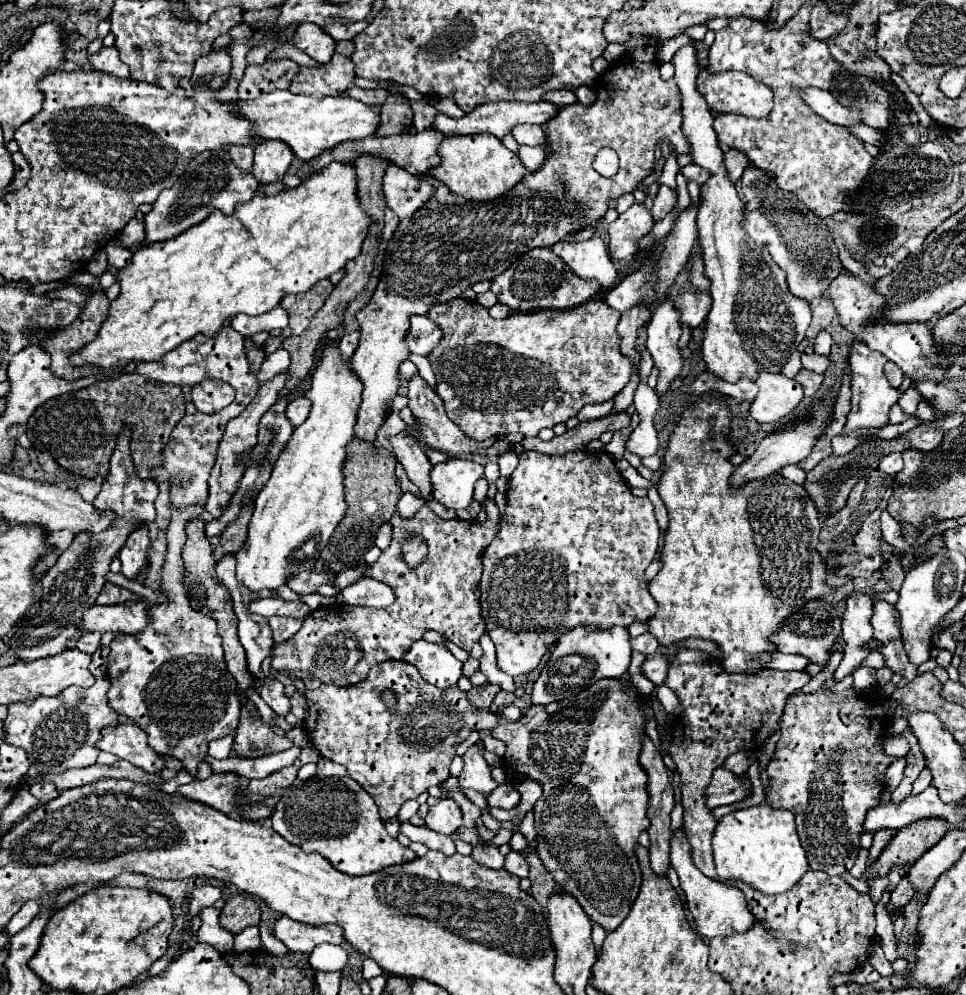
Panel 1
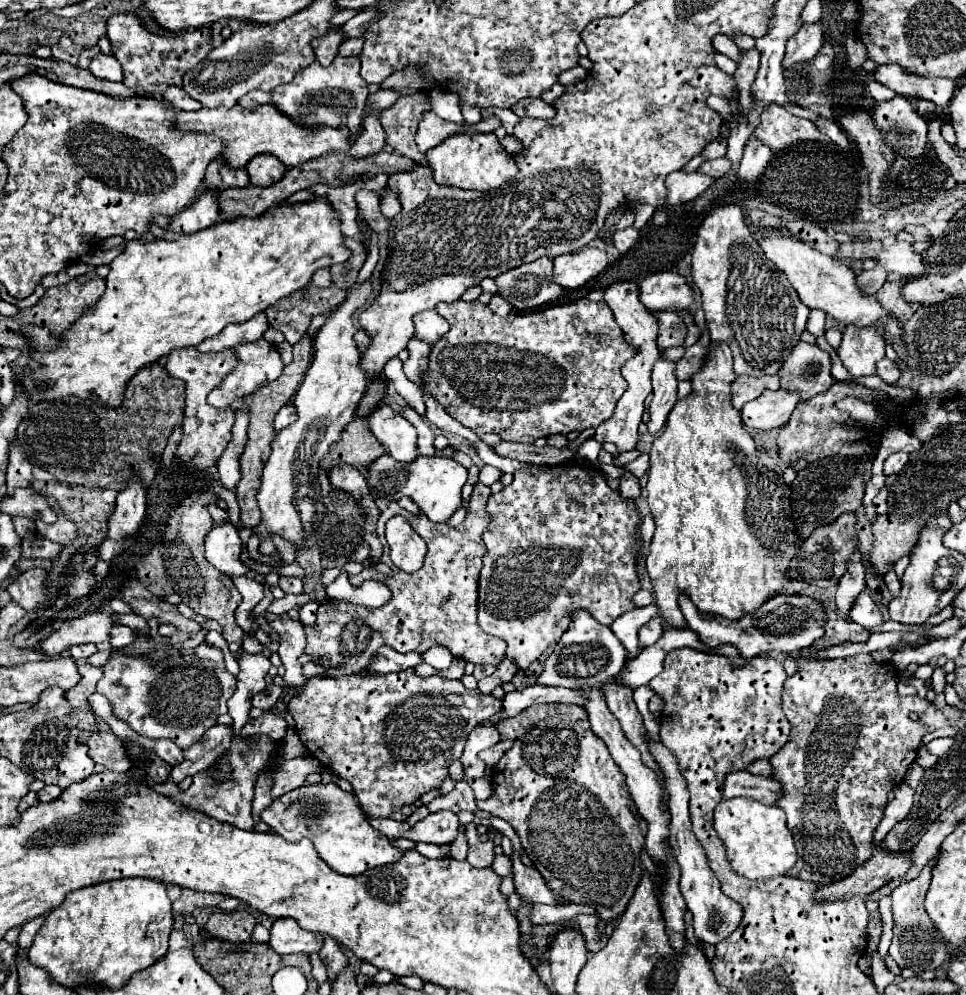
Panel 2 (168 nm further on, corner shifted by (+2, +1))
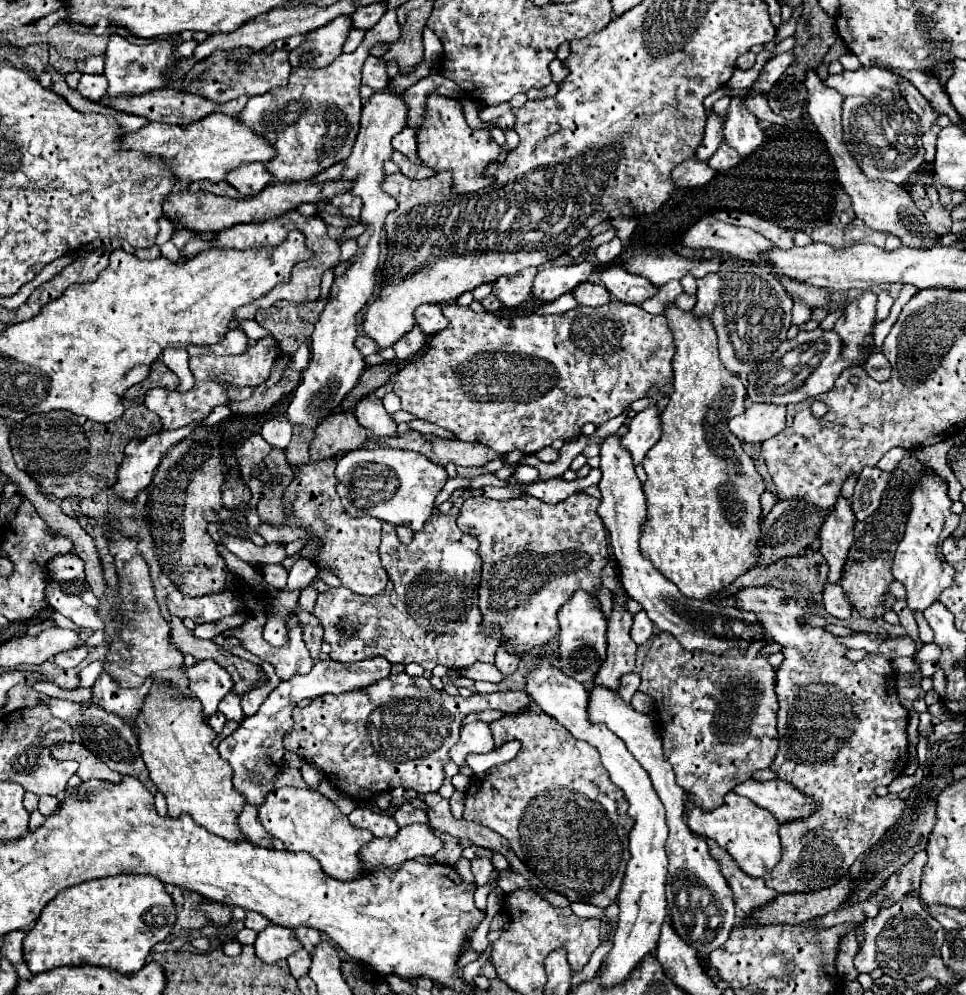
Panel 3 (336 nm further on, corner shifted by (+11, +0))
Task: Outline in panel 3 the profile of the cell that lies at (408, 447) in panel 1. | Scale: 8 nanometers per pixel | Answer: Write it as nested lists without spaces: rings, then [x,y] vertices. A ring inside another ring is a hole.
[[[374,392],[366,394],[358,404],[356,404],[356,418],[360,426],[368,430],[368,434],[376,434],[380,438],[390,438],[396,434],[396,422],[388,416],[388,412],[382,406],[382,400],[376,398]]]

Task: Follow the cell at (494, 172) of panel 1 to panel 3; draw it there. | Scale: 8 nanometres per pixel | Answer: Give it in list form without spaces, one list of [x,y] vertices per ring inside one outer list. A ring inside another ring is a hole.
[[[428,94],[424,122],[416,130],[418,140],[418,158],[434,170],[450,170],[454,180],[454,190],[460,194],[480,190],[492,184],[492,178],[484,178],[484,168],[498,158],[502,148],[492,140],[490,130],[474,130],[468,126],[464,118],[462,104],[454,98],[446,98],[440,94]]]

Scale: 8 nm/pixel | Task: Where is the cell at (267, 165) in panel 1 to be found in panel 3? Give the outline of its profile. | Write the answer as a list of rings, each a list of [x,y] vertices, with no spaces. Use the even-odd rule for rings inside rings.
[[[254,162],[232,168],[224,180],[242,196],[256,196],[272,182],[272,176],[268,174],[268,170],[264,170],[264,164]]]

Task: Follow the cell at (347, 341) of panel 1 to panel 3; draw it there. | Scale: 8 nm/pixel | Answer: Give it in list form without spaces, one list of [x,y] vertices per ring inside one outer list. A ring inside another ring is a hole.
[[[358,336],[358,340],[356,340],[356,348],[360,350],[362,356],[370,356],[370,354],[376,354],[376,352],[378,352],[376,342],[374,342],[372,338],[368,338],[368,336]]]

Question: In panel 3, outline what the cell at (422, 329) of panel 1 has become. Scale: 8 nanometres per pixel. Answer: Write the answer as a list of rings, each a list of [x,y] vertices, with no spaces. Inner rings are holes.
[[[422,304],[416,310],[416,322],[422,326],[424,334],[436,334],[448,326],[448,318],[442,314],[440,304]]]

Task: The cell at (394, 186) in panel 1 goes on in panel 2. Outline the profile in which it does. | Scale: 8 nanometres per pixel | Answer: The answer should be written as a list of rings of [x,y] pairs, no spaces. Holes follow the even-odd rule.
[[[385,187],[385,195],[381,197],[381,209],[385,213],[385,217],[393,219],[399,211],[401,211],[401,201],[399,201],[399,193]]]

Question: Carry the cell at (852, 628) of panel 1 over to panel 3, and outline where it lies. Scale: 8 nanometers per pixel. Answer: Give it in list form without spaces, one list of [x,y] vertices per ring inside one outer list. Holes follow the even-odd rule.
[[[842,494],[836,498],[836,504],[822,522],[820,542],[820,552],[830,566],[828,582],[840,582],[844,558],[854,542],[854,514],[850,508],[850,500]]]

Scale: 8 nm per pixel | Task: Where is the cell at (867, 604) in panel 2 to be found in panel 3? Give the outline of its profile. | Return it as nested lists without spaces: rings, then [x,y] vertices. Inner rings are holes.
[[[826,584],[822,590],[822,602],[828,616],[846,620],[852,614],[852,606],[848,606],[848,600],[844,598],[840,584]]]

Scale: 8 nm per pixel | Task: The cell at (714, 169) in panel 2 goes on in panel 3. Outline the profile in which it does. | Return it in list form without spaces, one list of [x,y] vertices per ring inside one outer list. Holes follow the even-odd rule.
[[[724,140],[720,144],[720,148],[716,150],[716,154],[708,162],[714,170],[728,170],[728,168],[734,168],[740,162],[740,154],[732,146],[728,146],[728,142]]]

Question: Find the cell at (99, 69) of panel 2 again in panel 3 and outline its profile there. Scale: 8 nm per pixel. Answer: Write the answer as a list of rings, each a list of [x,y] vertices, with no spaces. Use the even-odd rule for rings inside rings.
[[[82,74],[76,92],[82,94],[90,102],[100,102],[100,98],[104,98],[104,92],[106,92],[104,76],[102,74]]]

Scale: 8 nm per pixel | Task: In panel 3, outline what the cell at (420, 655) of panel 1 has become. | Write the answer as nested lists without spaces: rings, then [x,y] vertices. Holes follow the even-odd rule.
[[[370,658],[370,660],[360,660],[360,662],[350,662],[350,664],[338,664],[334,660],[324,662],[320,660],[314,664],[314,668],[306,676],[294,676],[286,682],[280,682],[270,696],[264,700],[260,710],[252,718],[244,718],[240,722],[240,728],[234,730],[228,738],[224,738],[218,744],[218,752],[224,760],[230,762],[234,768],[234,784],[236,790],[240,790],[246,800],[252,806],[264,804],[266,796],[274,788],[274,778],[282,770],[282,738],[284,734],[292,728],[292,708],[310,696],[324,696],[324,694],[340,694],[356,688],[366,688],[374,684],[376,680],[382,680],[390,674],[392,664],[382,662],[382,658]]]

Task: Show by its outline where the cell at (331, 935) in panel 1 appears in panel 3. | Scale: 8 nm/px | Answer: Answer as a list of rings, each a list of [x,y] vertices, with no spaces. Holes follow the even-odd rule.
[[[270,924],[266,930],[258,932],[254,948],[256,948],[256,956],[262,962],[274,964],[278,960],[288,958],[292,952],[300,950],[302,944],[296,940],[296,936],[290,928]]]

